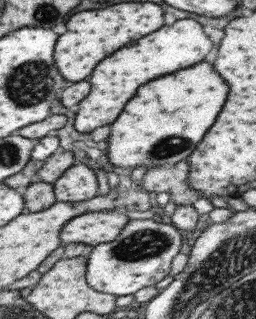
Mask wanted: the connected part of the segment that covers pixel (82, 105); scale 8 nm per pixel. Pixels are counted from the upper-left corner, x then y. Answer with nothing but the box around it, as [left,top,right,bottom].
[73,17,210,133]

